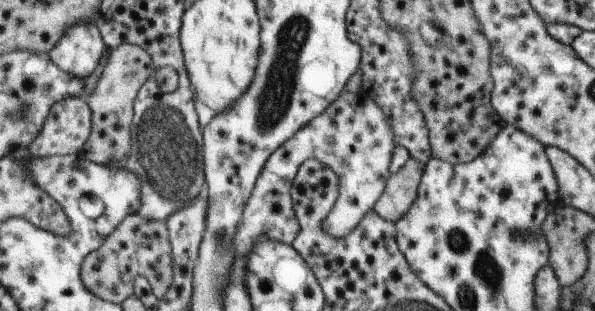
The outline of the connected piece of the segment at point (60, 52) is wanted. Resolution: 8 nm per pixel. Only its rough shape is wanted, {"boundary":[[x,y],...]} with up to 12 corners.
{"boundary":[[98,20],[74,25],[52,61],[88,79],[108,43]]}

